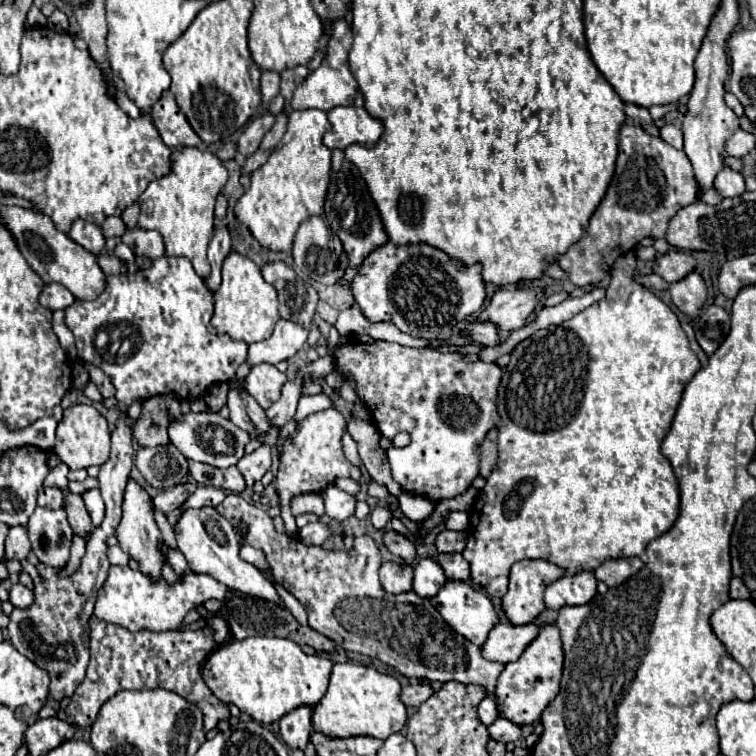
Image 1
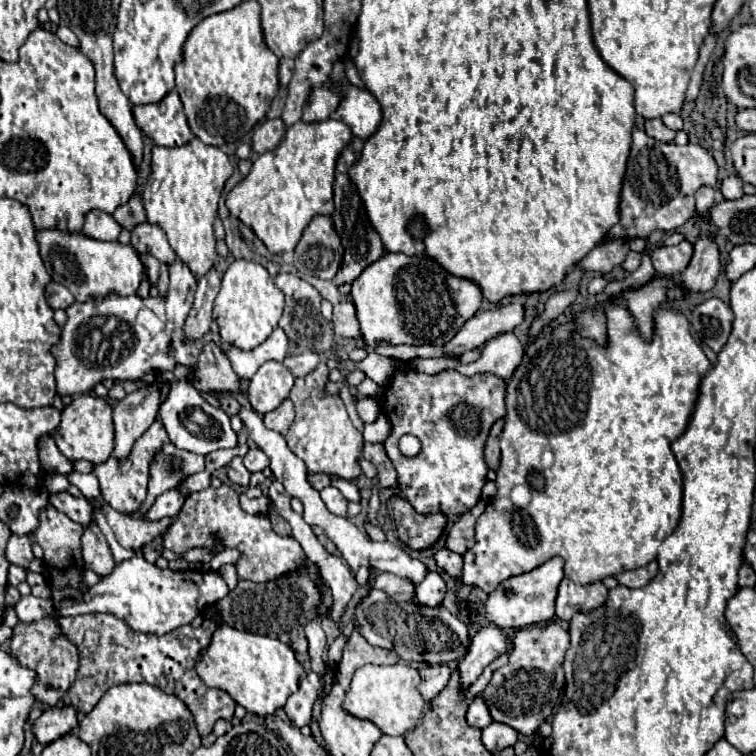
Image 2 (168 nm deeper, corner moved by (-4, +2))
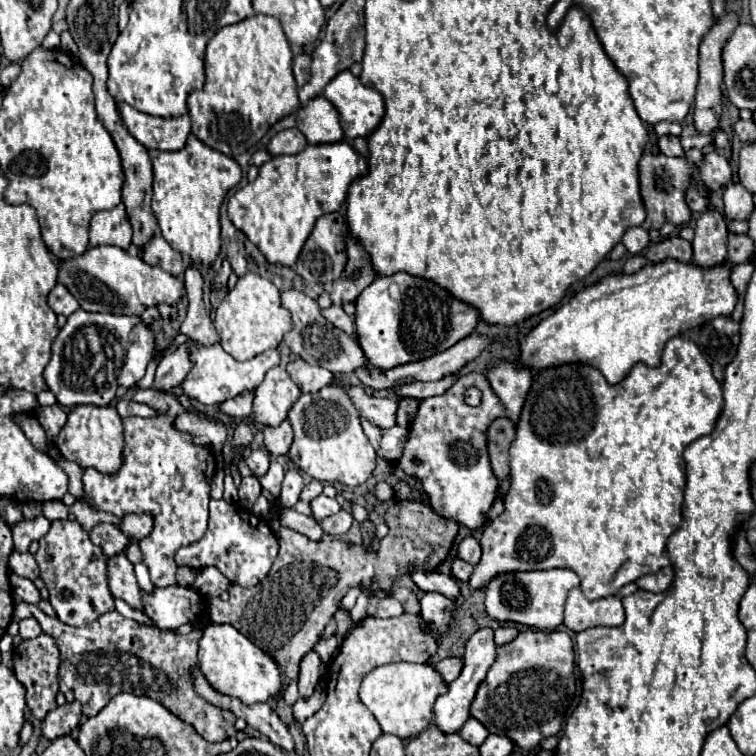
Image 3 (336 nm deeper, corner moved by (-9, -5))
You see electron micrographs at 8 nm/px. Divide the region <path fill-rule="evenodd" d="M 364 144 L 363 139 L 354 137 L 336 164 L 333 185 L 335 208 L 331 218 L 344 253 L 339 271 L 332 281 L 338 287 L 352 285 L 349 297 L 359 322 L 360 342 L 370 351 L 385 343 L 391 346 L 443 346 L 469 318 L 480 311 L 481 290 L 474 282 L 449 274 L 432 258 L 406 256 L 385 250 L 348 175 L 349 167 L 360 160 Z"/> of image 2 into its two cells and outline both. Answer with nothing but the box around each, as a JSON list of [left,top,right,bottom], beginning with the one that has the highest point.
[[331,137,386,287],[350,251,482,351]]

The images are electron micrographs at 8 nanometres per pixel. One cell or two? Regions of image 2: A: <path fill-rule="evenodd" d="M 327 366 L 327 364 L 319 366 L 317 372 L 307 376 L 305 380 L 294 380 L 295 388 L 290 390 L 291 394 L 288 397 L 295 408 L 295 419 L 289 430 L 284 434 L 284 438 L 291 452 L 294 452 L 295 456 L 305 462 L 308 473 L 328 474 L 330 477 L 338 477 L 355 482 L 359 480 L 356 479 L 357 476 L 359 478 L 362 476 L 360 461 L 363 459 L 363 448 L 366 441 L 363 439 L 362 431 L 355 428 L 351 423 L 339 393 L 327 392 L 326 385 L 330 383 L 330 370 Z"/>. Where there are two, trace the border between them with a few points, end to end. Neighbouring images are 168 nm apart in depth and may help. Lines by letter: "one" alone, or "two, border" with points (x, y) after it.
A: one

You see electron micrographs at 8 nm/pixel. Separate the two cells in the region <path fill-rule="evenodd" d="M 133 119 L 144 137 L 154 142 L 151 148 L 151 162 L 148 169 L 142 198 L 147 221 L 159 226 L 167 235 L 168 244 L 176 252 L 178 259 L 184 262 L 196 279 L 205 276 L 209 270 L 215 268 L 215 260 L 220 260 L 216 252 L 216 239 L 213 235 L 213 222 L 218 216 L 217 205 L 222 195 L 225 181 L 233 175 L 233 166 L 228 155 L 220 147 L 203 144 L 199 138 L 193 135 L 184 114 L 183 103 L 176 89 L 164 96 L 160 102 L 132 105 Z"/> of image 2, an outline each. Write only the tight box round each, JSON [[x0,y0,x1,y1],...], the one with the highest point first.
[[132,89,193,148],[142,137,233,279]]

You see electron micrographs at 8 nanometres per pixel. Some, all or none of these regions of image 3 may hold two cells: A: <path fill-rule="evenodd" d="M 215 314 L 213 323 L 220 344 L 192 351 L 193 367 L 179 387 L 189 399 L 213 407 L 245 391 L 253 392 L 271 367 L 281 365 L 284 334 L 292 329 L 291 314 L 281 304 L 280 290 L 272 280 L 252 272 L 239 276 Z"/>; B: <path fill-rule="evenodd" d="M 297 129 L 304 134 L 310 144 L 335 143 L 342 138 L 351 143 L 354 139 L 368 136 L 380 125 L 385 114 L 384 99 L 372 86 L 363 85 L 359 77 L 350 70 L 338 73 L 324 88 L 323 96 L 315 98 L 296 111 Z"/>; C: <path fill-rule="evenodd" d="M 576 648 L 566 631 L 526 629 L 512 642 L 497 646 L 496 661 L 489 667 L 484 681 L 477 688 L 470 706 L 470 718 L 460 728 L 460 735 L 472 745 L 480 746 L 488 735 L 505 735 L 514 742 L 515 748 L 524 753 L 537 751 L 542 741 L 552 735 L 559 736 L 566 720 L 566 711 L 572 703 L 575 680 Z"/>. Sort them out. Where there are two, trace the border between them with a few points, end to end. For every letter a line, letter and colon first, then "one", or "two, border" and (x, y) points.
A: two, border (219, 345), (239, 360), (247, 360), (268, 348), (281, 346)
B: two, border (322, 97), (337, 110), (339, 126), (344, 137)
C: two, border (470, 716), (474, 717), (491, 733)

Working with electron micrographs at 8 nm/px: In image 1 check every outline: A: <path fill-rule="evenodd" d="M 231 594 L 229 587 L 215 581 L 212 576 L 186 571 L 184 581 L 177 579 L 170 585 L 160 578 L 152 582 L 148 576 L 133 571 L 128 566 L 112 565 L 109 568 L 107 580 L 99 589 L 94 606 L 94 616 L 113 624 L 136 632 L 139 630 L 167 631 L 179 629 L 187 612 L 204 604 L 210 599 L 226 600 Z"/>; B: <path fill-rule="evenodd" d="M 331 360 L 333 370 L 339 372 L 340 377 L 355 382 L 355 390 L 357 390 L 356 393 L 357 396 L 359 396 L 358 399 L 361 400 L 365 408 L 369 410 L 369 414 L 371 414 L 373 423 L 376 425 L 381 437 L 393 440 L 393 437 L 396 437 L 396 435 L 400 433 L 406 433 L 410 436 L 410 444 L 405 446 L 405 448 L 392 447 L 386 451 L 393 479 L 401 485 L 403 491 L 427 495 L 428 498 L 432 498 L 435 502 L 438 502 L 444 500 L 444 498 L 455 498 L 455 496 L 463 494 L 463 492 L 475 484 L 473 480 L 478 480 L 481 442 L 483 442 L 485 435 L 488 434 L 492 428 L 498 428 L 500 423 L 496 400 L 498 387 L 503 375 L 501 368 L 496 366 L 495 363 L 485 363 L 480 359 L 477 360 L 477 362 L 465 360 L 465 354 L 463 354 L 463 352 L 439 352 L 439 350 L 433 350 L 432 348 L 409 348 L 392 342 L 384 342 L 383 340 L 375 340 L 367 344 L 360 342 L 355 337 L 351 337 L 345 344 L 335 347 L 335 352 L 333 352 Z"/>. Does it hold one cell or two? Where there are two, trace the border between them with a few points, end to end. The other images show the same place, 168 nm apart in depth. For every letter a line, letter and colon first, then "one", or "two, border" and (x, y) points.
A: one
B: one

